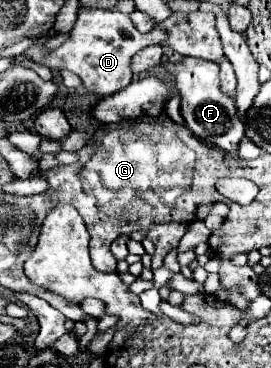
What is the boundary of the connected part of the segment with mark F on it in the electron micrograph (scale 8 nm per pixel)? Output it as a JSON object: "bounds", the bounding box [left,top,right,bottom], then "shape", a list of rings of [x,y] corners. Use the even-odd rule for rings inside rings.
{"bounds":[163,57,245,153],"shape":[[[183,57],[179,63],[163,59],[163,65],[167,67],[167,73],[175,79],[175,87],[181,95],[181,115],[191,133],[195,137],[201,137],[207,145],[219,147],[221,151],[227,153],[237,151],[237,145],[245,135],[245,127],[243,121],[239,119],[235,101],[231,97],[225,97],[225,93],[221,93],[219,65],[213,61],[193,57]]]}

